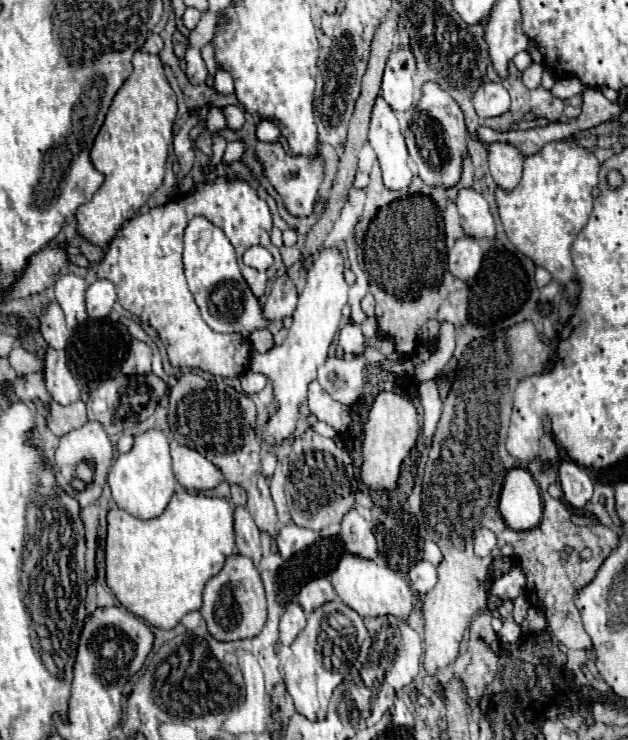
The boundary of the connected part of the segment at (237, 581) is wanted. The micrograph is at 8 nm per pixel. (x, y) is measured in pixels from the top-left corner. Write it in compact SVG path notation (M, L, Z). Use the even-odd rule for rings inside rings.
M242 555L228 557L222 571L206 583L202 599L204 599L204 605L200 613L206 619L208 631L218 641L252 639L260 633L260 629L266 623L264 587L262 587L258 569L254 567L254 563L248 557L242 557Z

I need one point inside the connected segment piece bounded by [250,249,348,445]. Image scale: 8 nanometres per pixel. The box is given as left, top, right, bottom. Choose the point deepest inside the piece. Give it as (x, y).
(291, 366)

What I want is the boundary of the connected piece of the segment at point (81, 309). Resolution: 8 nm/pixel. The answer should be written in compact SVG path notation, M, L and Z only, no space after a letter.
M70 273L56 281L56 301L66 315L68 329L74 329L78 323L82 324L82 321L88 319L84 293L86 293L86 281L80 275Z

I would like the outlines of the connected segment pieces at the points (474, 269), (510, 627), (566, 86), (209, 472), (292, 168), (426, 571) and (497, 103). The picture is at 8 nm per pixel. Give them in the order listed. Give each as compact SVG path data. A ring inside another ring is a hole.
M464 237L454 243L450 255L448 255L448 269L454 277L462 281L470 281L480 271L480 261L484 259L484 253L480 249L479 242L472 237Z
M504 621L504 625L502 625L502 629L498 631L498 637L500 637L500 641L506 645L506 643L516 643L518 641L518 637L520 637L520 625L516 625L514 621Z
M562 79L562 81L556 81L556 85L552 87L552 95L558 97L558 99L570 99L578 93L582 93L586 89L584 83L580 83L578 79Z
M176 441L170 443L170 455L174 477L186 489L212 489L224 479L222 473L206 457L202 457L198 451L178 445Z
M278 141L276 143L256 143L254 155L262 163L266 179L276 189L276 193L282 197L288 213L294 215L294 217L308 217L312 213L312 207L314 207L314 201L316 201L316 191L318 191L320 181L324 177L322 159L320 161L296 159L296 155L288 155Z
M418 561L412 569L410 569L410 583L412 583L412 589L418 593L418 595L424 595L428 593L434 585L436 585L436 567L428 561Z
M484 83L480 87L480 91L476 91L476 95L474 95L474 107L480 117L504 115L510 109L508 91L502 87L501 83ZM476 103L478 103L478 107L476 107Z

